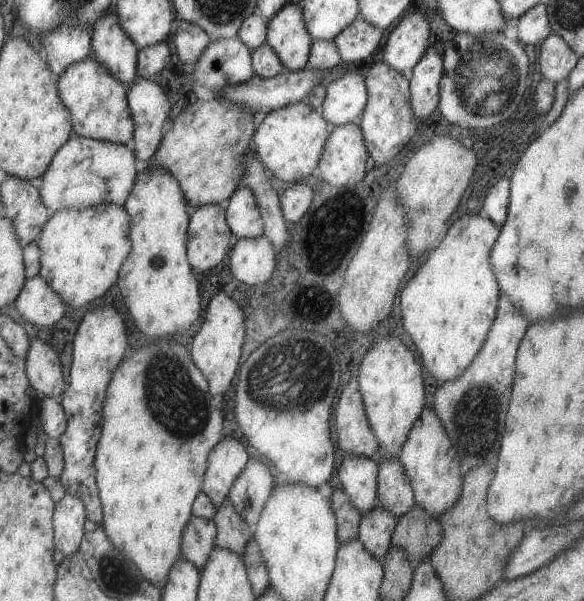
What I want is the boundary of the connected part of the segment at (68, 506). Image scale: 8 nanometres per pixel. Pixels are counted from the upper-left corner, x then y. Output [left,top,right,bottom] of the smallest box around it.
[53,494,87,557]

